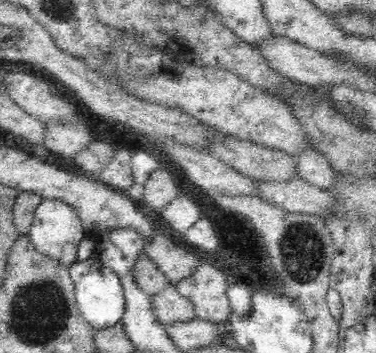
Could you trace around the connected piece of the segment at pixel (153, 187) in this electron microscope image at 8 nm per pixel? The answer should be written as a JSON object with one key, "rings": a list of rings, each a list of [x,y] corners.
{"rings":[[[153,170],[149,180],[144,184],[141,198],[153,212],[159,213],[171,200],[177,198],[177,184],[173,176],[165,170]]]}

